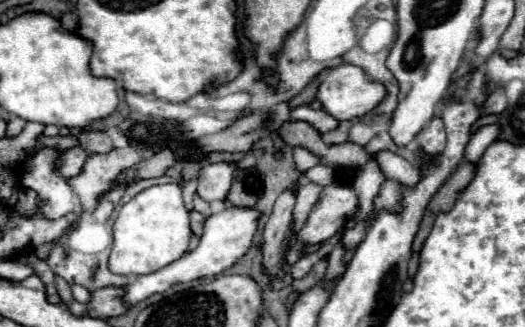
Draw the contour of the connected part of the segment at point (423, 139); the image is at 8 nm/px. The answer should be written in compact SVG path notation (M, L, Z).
M434 117L430 121L430 125L418 133L416 143L422 145L422 149L426 149L426 153L438 153L438 149L442 149L442 145L446 145L446 133L444 133L442 121L438 121L438 117Z

